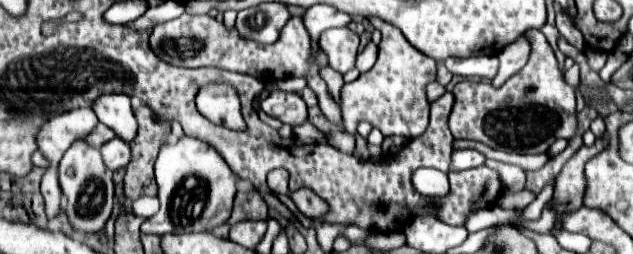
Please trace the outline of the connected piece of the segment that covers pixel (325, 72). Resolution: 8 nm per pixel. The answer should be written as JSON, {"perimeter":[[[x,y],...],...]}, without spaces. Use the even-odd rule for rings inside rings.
{"perimeter":[[[324,67],[320,73],[322,73],[324,81],[328,83],[328,93],[330,93],[330,97],[332,97],[336,103],[340,103],[340,89],[342,89],[342,85],[344,85],[342,75],[336,73],[332,67]]]}

